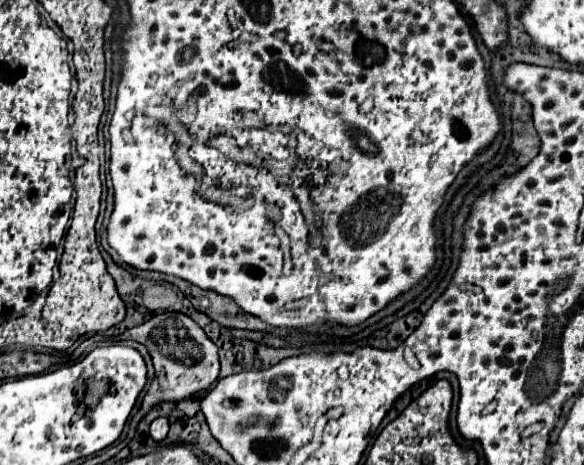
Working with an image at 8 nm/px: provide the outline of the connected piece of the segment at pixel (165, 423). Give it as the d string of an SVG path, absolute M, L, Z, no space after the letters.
M156 418L156 420L150 424L150 436L152 436L156 442L160 442L160 440L166 438L169 428L170 424L168 418Z

